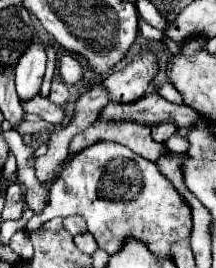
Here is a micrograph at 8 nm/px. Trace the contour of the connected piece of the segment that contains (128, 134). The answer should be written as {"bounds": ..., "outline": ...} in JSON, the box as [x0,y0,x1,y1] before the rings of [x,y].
{"bounds":[67,120,167,160],"outline":[[[97,120],[87,130],[73,136],[69,142],[69,156],[67,160],[83,148],[83,144],[91,144],[95,140],[119,140],[121,144],[127,144],[135,152],[143,154],[149,160],[157,160],[161,150],[167,150],[165,144],[157,144],[151,138],[151,132],[147,126],[127,122],[127,120]]]}

